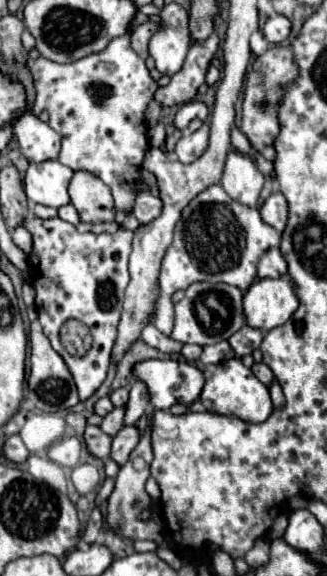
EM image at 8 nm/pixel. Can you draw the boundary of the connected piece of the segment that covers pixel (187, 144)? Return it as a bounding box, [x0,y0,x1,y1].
[175,122,209,164]

